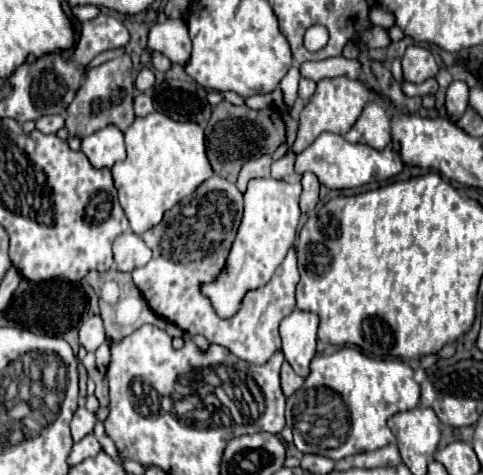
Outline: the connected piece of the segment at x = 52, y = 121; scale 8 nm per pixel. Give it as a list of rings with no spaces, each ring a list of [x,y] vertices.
[[[59,114],[59,116],[41,116],[35,126],[37,130],[41,130],[43,134],[55,134],[59,128],[63,128],[65,124],[65,116]]]

